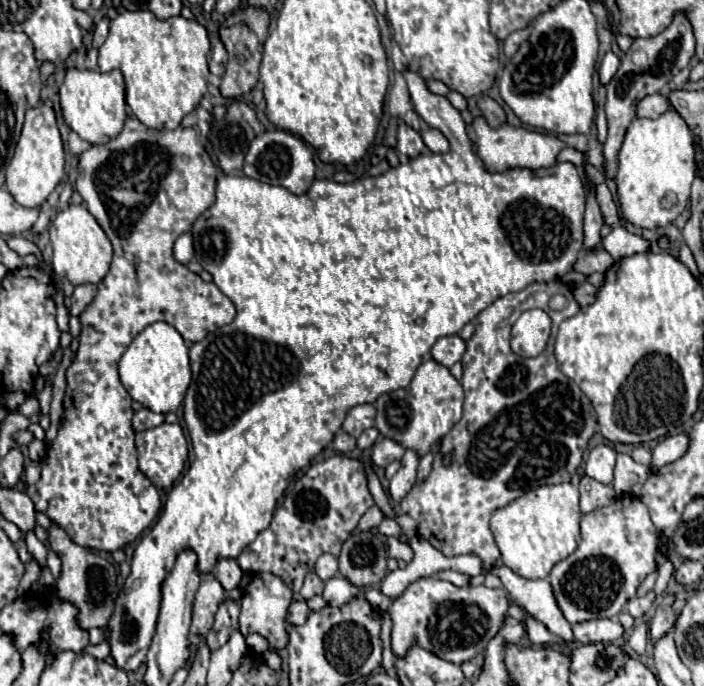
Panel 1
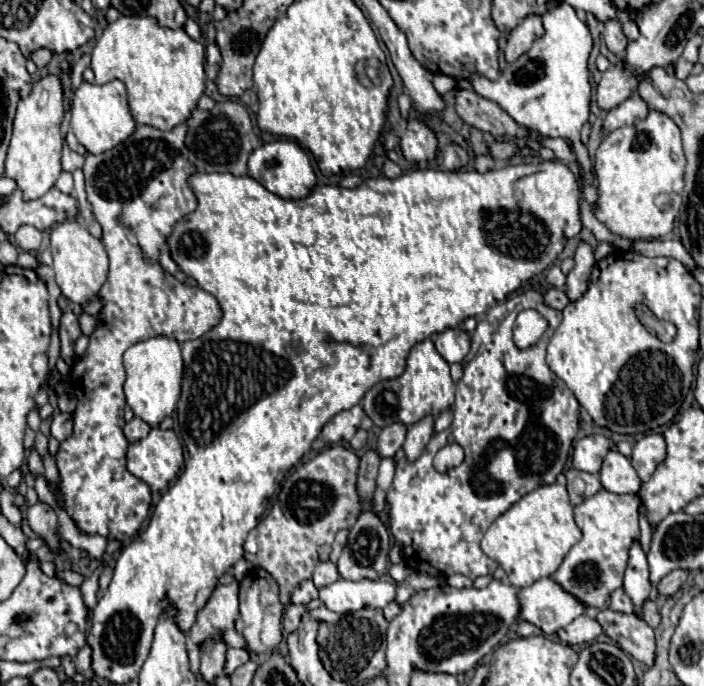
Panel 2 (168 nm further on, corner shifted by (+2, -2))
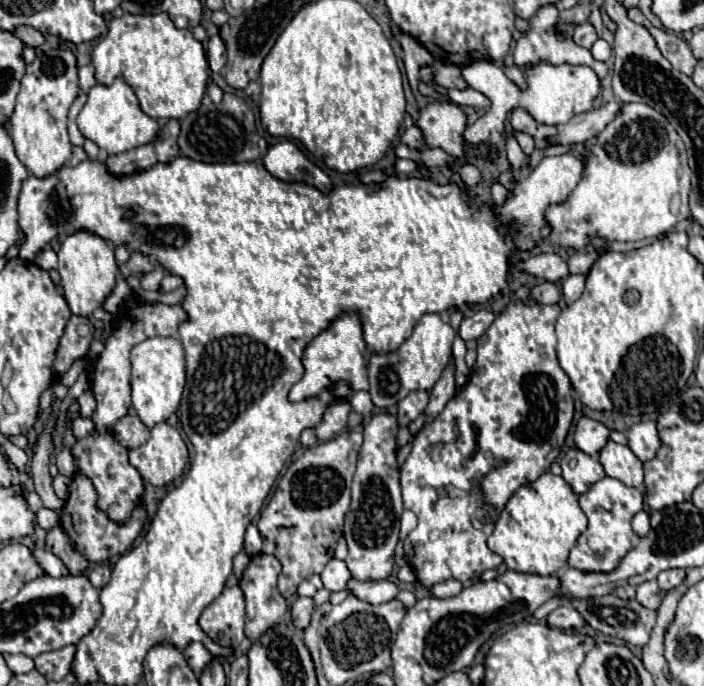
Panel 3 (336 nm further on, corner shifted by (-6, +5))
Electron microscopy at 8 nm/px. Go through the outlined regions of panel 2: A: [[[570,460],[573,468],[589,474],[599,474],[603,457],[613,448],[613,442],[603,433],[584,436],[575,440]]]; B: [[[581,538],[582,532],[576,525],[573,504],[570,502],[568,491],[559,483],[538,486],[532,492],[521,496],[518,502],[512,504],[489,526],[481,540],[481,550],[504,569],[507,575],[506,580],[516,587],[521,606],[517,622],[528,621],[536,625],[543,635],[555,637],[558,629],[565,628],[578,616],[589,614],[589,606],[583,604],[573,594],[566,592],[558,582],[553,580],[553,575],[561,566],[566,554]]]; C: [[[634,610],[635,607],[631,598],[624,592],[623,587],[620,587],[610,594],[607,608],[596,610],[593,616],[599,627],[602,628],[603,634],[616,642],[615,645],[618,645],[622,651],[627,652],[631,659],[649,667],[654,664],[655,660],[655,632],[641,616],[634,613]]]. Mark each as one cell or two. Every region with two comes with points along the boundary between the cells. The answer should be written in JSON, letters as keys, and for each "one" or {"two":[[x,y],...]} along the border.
{"A":"one","B":{"two":[[552,577],[540,577],[525,587],[516,588]]},"C":{"two":[[607,608],[609,607],[623,613],[633,613]]}}

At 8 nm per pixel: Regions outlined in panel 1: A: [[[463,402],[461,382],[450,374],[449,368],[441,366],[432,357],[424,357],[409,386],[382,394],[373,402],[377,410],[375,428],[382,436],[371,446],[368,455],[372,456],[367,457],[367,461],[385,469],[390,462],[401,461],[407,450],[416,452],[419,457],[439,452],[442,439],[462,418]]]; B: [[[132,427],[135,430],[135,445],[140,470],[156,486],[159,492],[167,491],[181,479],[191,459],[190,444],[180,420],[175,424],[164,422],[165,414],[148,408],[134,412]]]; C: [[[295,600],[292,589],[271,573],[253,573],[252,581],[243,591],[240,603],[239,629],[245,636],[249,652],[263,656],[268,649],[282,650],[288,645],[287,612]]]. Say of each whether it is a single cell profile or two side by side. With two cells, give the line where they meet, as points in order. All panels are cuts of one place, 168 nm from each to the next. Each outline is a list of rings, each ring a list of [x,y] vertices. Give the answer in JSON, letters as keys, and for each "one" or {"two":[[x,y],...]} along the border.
{"A":{"two":[[382,436],[397,441],[405,450]]},"B":{"two":[[163,423],[149,428],[135,433]]},"C":{"two":[[245,637],[249,633],[259,633],[268,642],[270,648]]}}

